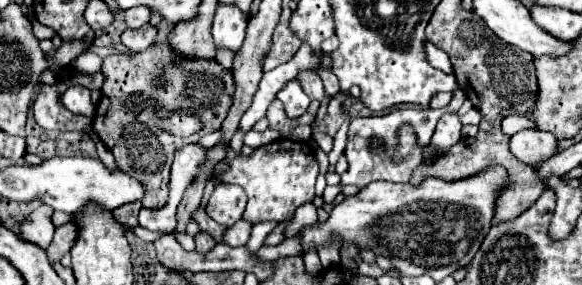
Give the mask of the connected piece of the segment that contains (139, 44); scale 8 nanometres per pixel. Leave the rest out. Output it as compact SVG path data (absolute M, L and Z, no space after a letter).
M145 24L137 30L125 30L121 34L121 44L135 52L141 52L141 50L147 50L155 42L155 36L157 36L157 28L153 28L151 24Z

